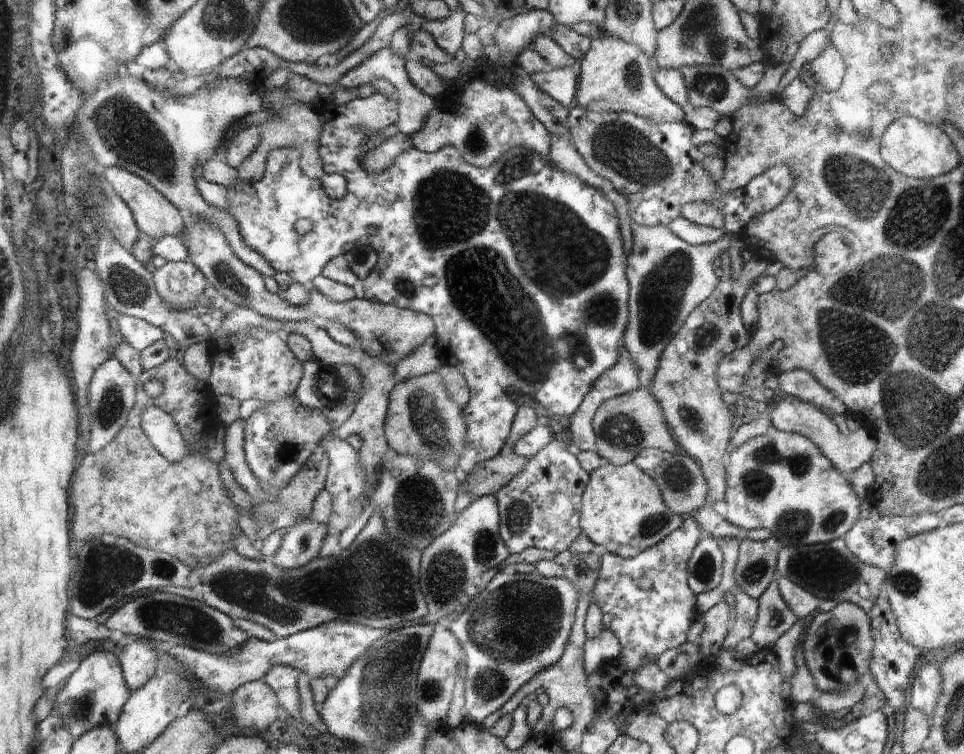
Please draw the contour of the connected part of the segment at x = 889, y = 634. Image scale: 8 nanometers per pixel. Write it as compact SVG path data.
M884 595L878 596L874 601L873 609L868 613L871 617L871 630L874 633L875 646L874 656L871 658L870 678L874 678L878 683L880 690L887 694L888 704L895 708L896 715L904 713L899 708L904 708L906 702L906 688L912 682L912 672L914 666L920 658L920 647L910 646L910 643L902 637L898 627L898 619L892 612L891 603Z

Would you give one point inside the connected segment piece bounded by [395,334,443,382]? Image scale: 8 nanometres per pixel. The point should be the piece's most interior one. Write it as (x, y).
(425, 359)

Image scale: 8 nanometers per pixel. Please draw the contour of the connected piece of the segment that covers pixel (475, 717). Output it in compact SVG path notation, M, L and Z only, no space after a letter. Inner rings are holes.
M554 559L539 560L534 565L536 570L531 573L515 572L508 576L498 572L496 574L498 582L492 580L492 584L480 588L476 596L467 600L466 604L470 602L468 606L464 604L464 612L460 616L464 620L464 634L462 634L464 636L464 710L470 714L472 723L476 725L483 726L486 718L502 708L526 681L541 670L556 664L566 648L579 601L577 590L568 579L564 578L565 567Z

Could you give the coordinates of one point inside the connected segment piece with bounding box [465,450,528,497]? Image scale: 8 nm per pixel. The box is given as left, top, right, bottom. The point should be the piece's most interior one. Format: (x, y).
(489, 479)

